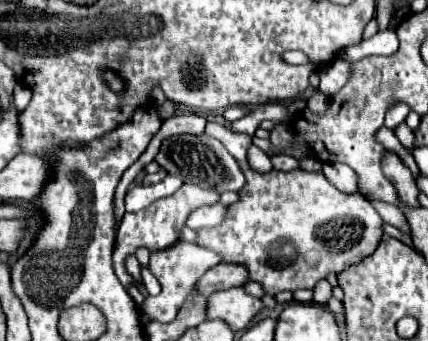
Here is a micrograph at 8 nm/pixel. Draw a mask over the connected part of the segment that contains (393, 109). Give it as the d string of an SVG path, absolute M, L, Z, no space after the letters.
M396 102L396 104L390 106L390 110L386 112L386 120L384 120L384 124L386 124L388 128L396 128L400 122L406 120L408 112L410 112L410 108L406 108L404 102Z

